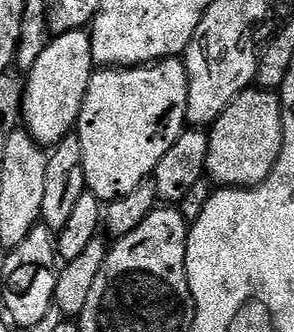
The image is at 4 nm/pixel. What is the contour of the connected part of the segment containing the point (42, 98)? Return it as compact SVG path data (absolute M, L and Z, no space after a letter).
M83 30L55 36L48 44L45 54L41 54L37 62L33 62L30 72L25 76L22 123L37 143L54 146L66 136L72 135L79 123L81 106L89 90L94 64L91 38Z

